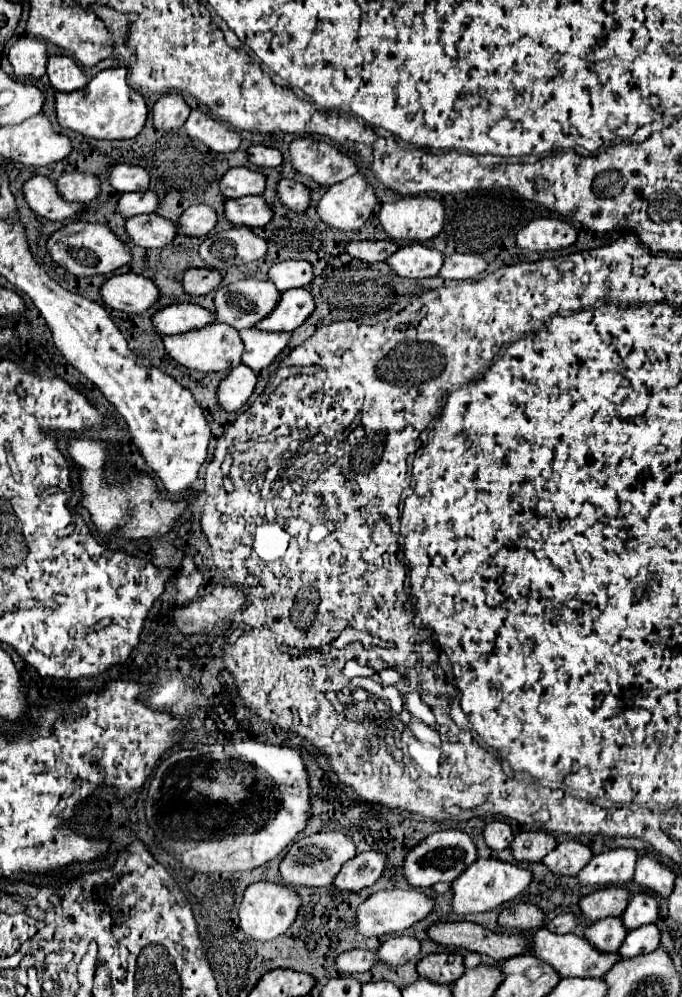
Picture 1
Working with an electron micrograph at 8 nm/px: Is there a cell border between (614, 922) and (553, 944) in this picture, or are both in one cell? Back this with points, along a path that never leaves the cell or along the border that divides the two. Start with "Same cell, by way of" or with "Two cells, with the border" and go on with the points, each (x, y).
Two cells, with the border (584, 936), (590, 945), (593, 945), (602, 953), (618, 952)

